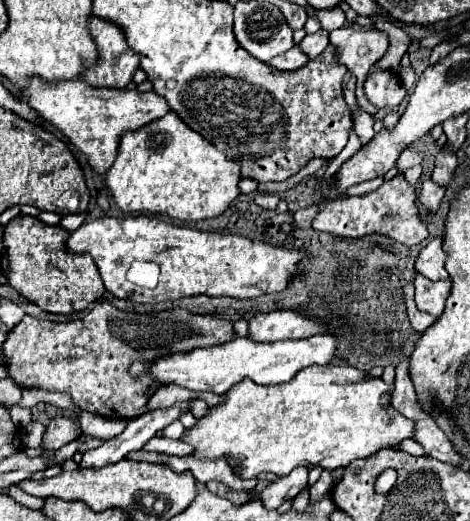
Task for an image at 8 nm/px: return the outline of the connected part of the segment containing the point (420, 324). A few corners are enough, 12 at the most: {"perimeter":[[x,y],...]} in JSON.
{"perimeter":[[405,285],[407,314],[415,331],[425,333],[437,317],[415,307],[414,287]]}

